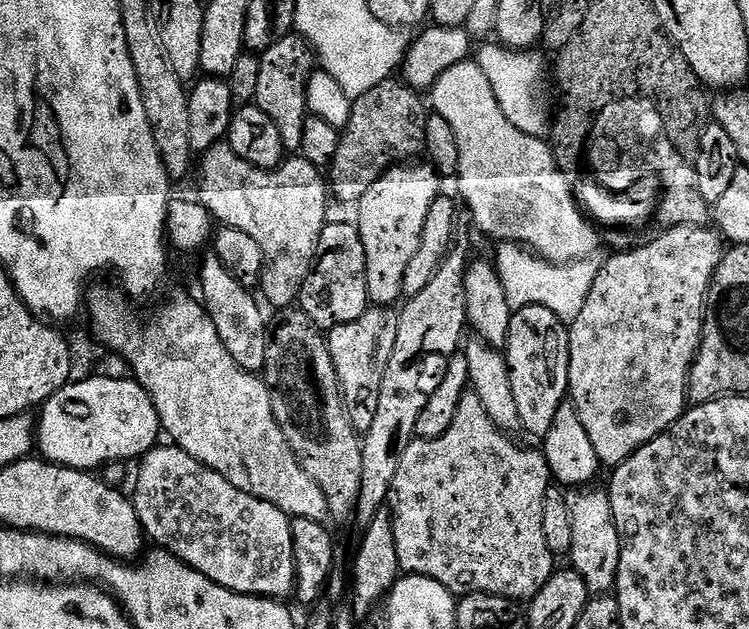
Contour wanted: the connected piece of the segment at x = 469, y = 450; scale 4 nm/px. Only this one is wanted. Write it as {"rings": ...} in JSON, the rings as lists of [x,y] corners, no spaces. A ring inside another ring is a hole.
{"rings":[[[472,390],[464,393],[462,402],[458,402],[458,414],[454,414],[454,422],[450,422],[450,430],[433,440],[415,439],[406,450],[402,463],[398,465],[398,474],[394,474],[394,486],[388,495],[387,511],[392,513],[394,526],[394,543],[398,545],[398,562],[401,573],[409,576],[429,576],[434,582],[442,582],[446,590],[450,590],[457,597],[469,596],[475,592],[504,596],[507,600],[517,602],[531,602],[546,586],[554,571],[554,557],[546,546],[546,538],[542,538],[542,506],[546,502],[546,494],[553,487],[552,471],[546,462],[543,451],[532,448],[523,448],[512,441],[509,433],[503,432],[490,420],[482,402]]]}

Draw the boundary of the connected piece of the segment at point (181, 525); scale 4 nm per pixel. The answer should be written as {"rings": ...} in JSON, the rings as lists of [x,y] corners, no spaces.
{"rings":[[[167,447],[151,448],[140,457],[136,489],[130,492],[145,537],[226,590],[247,596],[291,597],[296,567],[289,516],[278,506],[238,490],[222,474],[190,458],[186,450]]]}

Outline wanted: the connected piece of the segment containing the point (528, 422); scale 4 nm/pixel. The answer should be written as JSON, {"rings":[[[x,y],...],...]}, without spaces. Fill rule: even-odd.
{"rings":[[[542,306],[515,309],[510,322],[506,357],[520,428],[536,438],[542,438],[550,430],[554,414],[558,414],[558,406],[566,403],[569,395],[570,350],[565,321]]]}

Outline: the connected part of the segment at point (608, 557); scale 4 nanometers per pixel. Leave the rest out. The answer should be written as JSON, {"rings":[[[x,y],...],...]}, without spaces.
{"rings":[[[571,489],[565,493],[573,523],[573,545],[568,558],[571,567],[581,574],[591,595],[605,595],[616,585],[621,560],[621,540],[613,520],[612,504],[605,489]]]}

